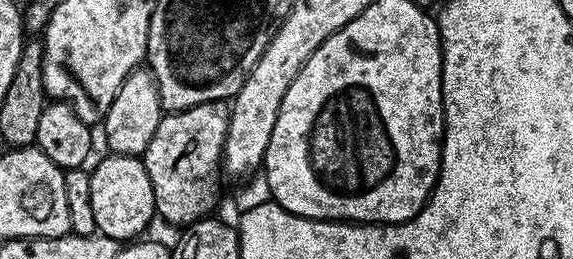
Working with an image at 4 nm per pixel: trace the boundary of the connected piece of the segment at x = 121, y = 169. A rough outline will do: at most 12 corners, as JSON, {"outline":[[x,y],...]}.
{"outline":[[106,154],[90,172],[98,232],[130,242],[155,219],[136,156]]}

